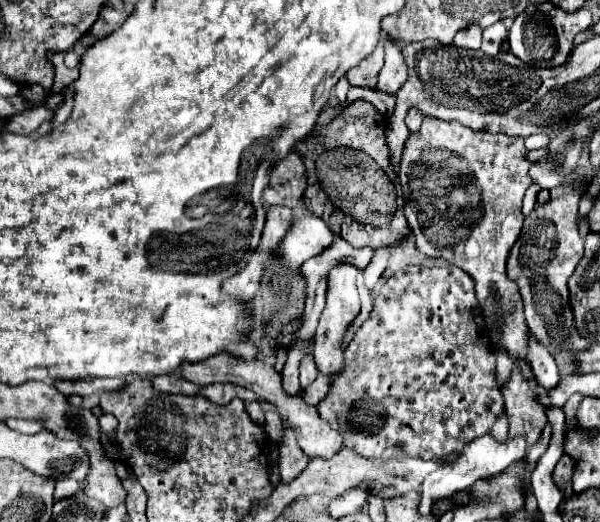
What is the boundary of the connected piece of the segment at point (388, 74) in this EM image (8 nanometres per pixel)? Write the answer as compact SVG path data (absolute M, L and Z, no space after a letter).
M386 40L384 46L386 46L386 64L380 70L376 90L386 92L386 94L396 94L402 88L402 84L406 82L406 78L408 78L408 66L406 66L406 62L402 58L400 42Z

